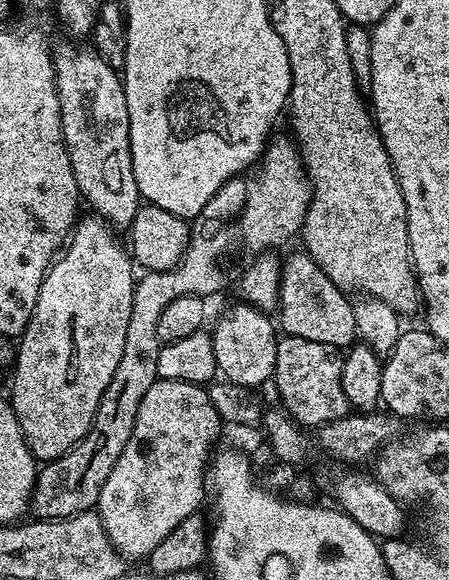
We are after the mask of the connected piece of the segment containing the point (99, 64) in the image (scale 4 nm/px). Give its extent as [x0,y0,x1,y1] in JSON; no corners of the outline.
[52,43,142,228]

